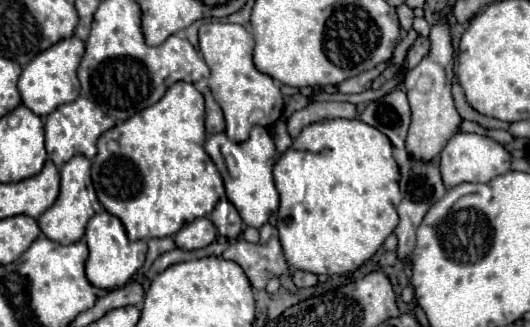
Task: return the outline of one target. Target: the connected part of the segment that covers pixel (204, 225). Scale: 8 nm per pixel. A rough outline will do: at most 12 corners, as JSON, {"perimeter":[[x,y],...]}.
{"perimeter":[[210,218],[186,224],[174,242],[180,250],[198,250],[218,236]]}

